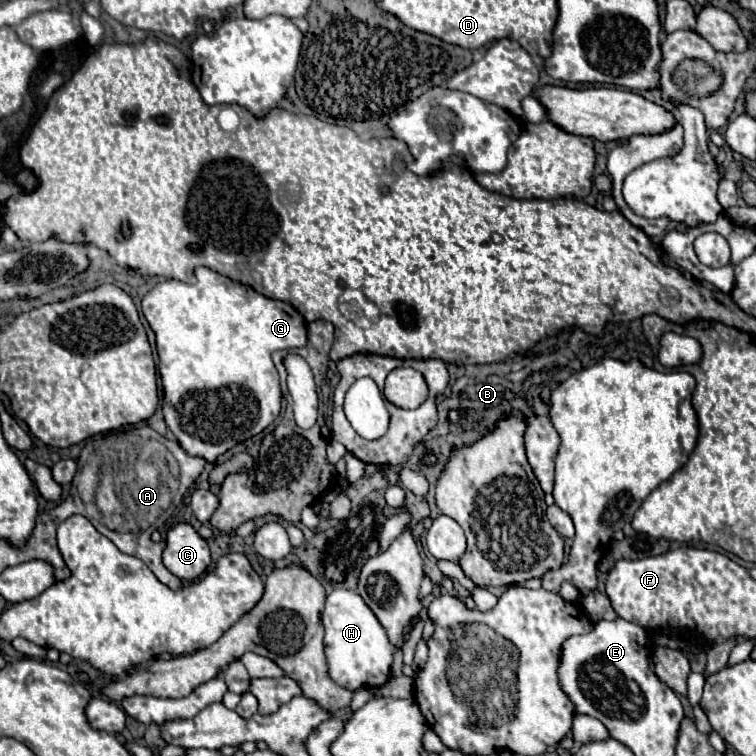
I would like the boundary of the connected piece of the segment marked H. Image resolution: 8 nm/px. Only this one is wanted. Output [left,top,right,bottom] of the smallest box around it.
[323,590,393,690]

